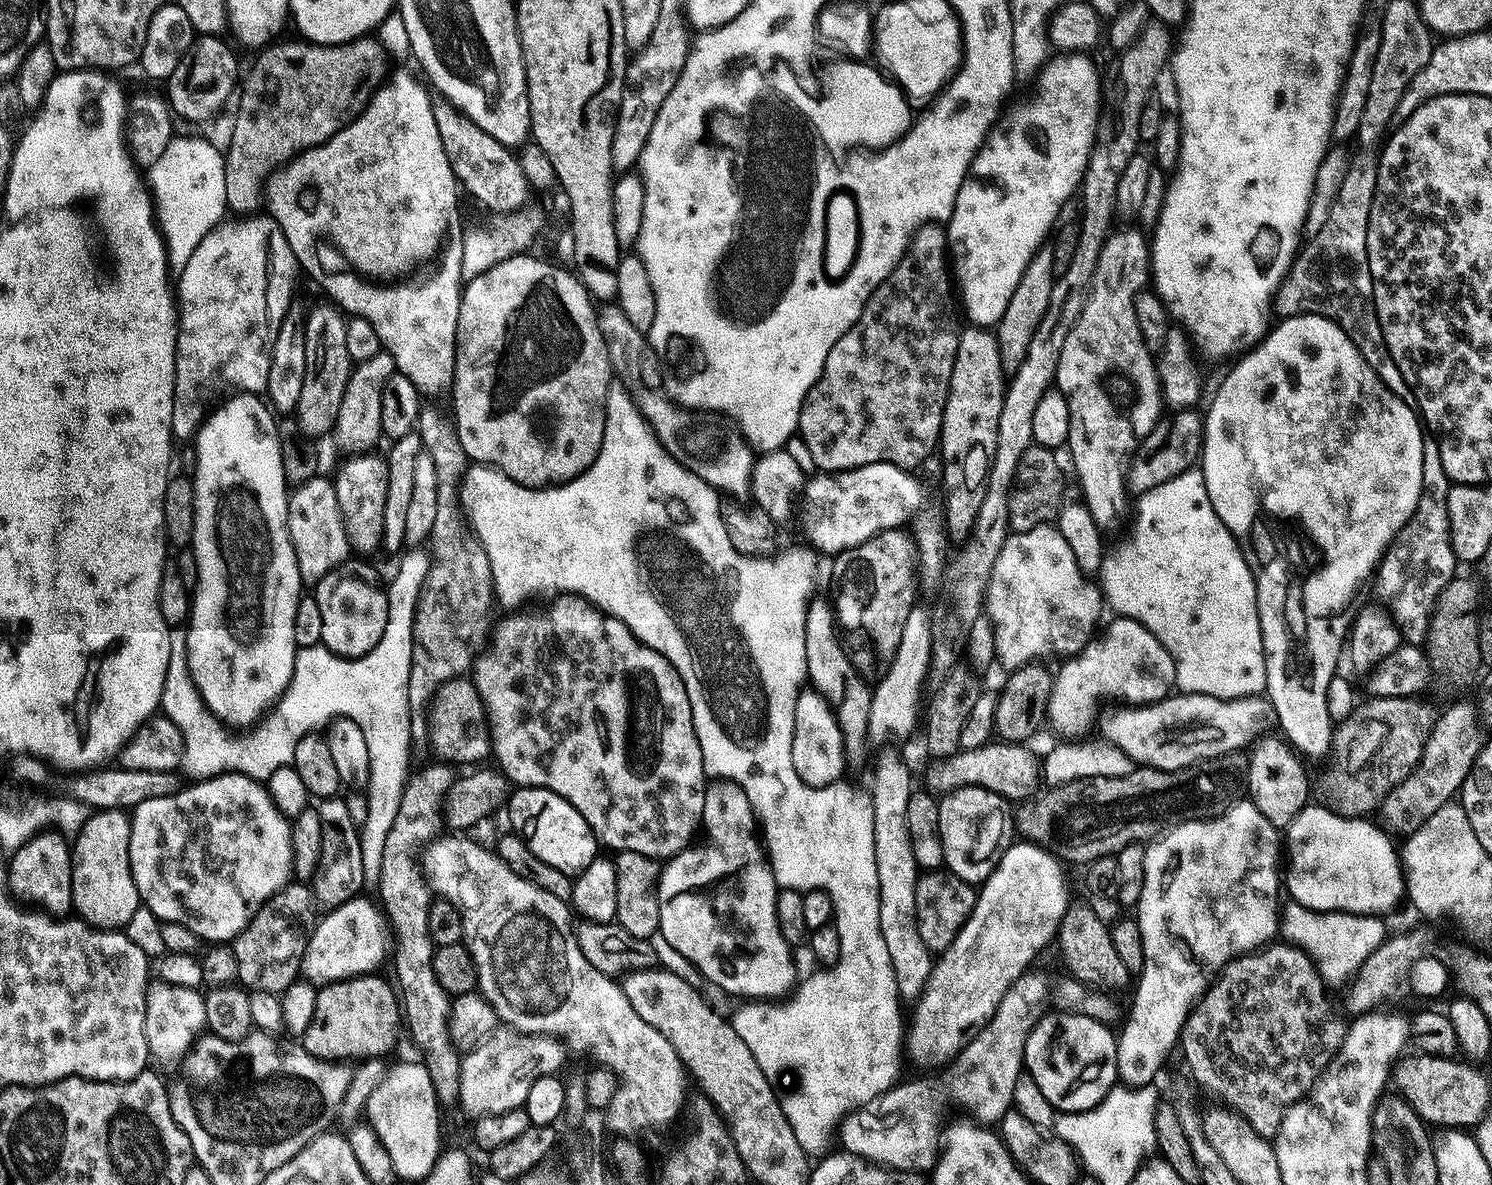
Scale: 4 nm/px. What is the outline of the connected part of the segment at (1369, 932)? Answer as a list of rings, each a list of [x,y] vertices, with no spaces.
[[[1288,902],[1285,908],[1283,905],[1278,916],[1278,932],[1287,943],[1301,948],[1328,982],[1351,981],[1361,966],[1386,940],[1385,921],[1379,915],[1359,912],[1315,912],[1295,902]]]

